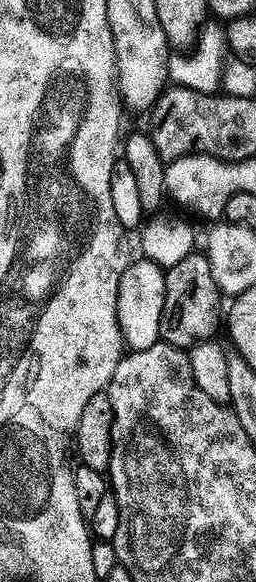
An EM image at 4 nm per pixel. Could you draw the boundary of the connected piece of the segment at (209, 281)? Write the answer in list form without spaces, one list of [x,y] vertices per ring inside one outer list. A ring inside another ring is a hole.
[[[193,250],[176,265],[165,269],[165,275],[166,289],[159,326],[161,343],[189,350],[192,345],[211,339],[218,324],[220,326],[220,316],[218,320],[220,293],[216,286],[216,278],[212,278],[212,266],[206,255]]]

